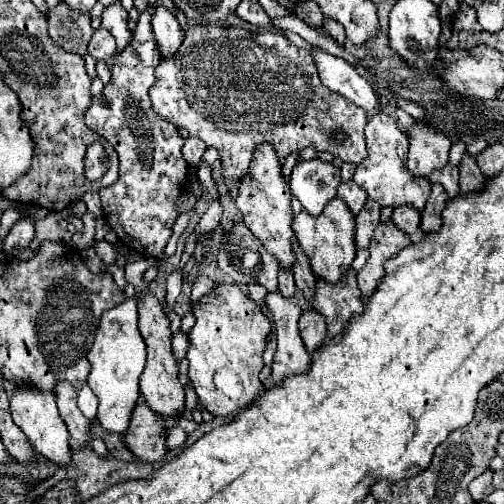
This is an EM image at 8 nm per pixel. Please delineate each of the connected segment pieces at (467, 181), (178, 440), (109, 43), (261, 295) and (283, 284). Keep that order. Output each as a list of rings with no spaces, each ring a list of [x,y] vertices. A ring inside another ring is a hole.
[[[465,155],[459,165],[459,171],[461,171],[461,175],[459,175],[461,193],[479,193],[485,189],[485,175],[477,167],[475,159]]]
[[[173,425],[173,427],[167,429],[167,437],[165,437],[165,441],[167,441],[167,447],[169,447],[169,449],[179,447],[185,439],[187,439],[187,433],[185,433],[181,427]]]
[[[99,27],[89,41],[89,55],[93,55],[97,61],[109,61],[115,57],[115,53],[117,53],[117,47],[115,47],[113,35],[107,29]]]
[[[251,283],[251,285],[249,285],[249,297],[251,297],[259,307],[263,307],[263,305],[265,305],[265,297],[267,297],[267,289],[265,289],[263,285],[259,285],[259,283]]]
[[[281,271],[279,273],[279,293],[283,297],[293,297],[295,295],[295,283],[293,283],[293,273],[291,271]]]

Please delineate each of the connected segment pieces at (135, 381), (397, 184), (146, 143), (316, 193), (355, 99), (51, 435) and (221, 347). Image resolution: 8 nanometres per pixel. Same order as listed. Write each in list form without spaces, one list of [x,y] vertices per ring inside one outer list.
[[[141,259],[141,261],[125,265],[127,281],[135,285],[137,293],[131,299],[123,301],[121,305],[105,311],[105,315],[101,317],[99,329],[95,333],[93,347],[87,353],[87,359],[91,363],[87,385],[93,389],[93,393],[99,399],[97,419],[101,427],[111,433],[125,433],[129,429],[129,419],[139,399],[139,375],[143,373],[143,367],[145,367],[145,343],[137,327],[137,299],[141,291],[147,289],[147,283],[141,279],[139,273],[145,273],[151,265],[153,265],[151,259]]]
[[[377,113],[369,119],[365,127],[367,137],[367,157],[357,165],[357,171],[353,175],[353,181],[367,193],[369,199],[377,201],[381,207],[401,207],[411,205],[417,211],[421,211],[427,203],[431,183],[423,177],[413,177],[409,169],[405,169],[407,161],[407,149],[409,149],[409,137],[407,133],[399,131],[393,117],[385,113]]]
[[[139,17],[133,43],[117,53],[111,67],[111,81],[105,85],[105,103],[93,101],[85,113],[89,129],[105,137],[119,153],[119,179],[99,191],[103,211],[117,237],[143,257],[161,257],[173,233],[173,221],[179,217],[175,207],[189,183],[189,167],[183,159],[183,137],[169,121],[161,121],[151,109],[147,91],[155,83],[155,67],[161,61],[157,41],[151,31],[151,17]]]
[[[311,159],[297,163],[293,167],[291,193],[313,217],[321,215],[325,205],[337,197],[337,187],[339,187],[339,169],[333,167],[331,163]]]
[[[321,49],[311,51],[311,55],[317,63],[319,77],[329,91],[343,95],[345,99],[349,99],[351,103],[359,105],[365,111],[373,111],[379,107],[371,83],[365,81],[345,59],[329,55]]]
[[[19,387],[11,399],[11,417],[17,423],[17,427],[27,435],[29,443],[39,455],[47,457],[55,465],[69,465],[71,455],[73,455],[71,445],[69,445],[71,437],[69,437],[67,425],[61,421],[53,393],[37,391],[31,387]]]
[[[235,283],[215,285],[215,289],[201,297],[199,303],[193,303],[191,309],[197,323],[189,331],[191,347],[187,351],[187,359],[189,379],[199,397],[199,405],[211,415],[233,415],[263,393],[259,379],[263,369],[261,355],[273,323]]]

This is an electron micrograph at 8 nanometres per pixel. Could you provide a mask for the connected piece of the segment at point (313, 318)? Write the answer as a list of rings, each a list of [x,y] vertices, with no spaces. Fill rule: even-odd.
[[[315,309],[305,311],[299,317],[299,331],[301,331],[301,339],[307,347],[309,353],[313,353],[315,349],[319,349],[319,345],[325,343],[327,339],[327,331],[325,331],[325,317],[321,313],[317,313]]]

